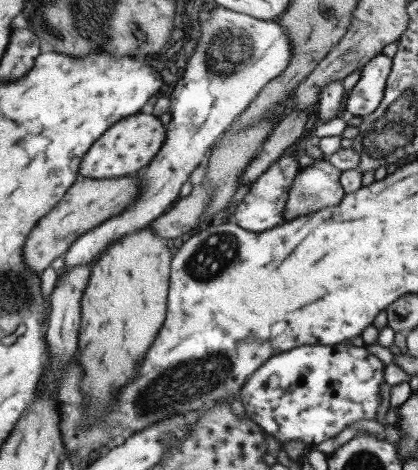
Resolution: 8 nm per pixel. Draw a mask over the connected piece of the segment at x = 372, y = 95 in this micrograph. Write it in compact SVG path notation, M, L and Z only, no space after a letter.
M381 53L361 67L361 74L344 100L346 116L372 113L382 99L386 78L391 70L391 57Z

